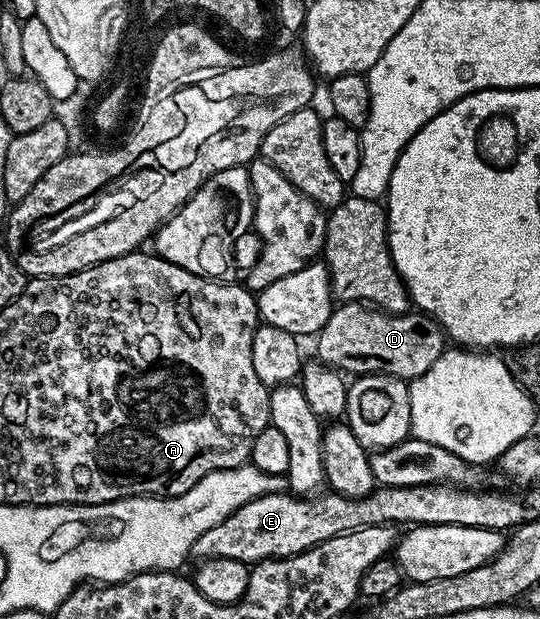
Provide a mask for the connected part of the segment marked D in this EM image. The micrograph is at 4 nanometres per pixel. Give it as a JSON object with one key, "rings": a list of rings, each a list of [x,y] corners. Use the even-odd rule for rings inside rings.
{"rings":[[[343,302],[333,309],[327,324],[323,324],[323,328],[316,334],[315,342],[318,354],[316,357],[324,365],[336,368],[346,375],[390,374],[396,378],[412,380],[423,376],[423,372],[427,372],[427,368],[431,368],[435,360],[439,360],[439,356],[447,348],[447,335],[440,324],[427,314],[386,314],[384,310],[364,302]]]}

